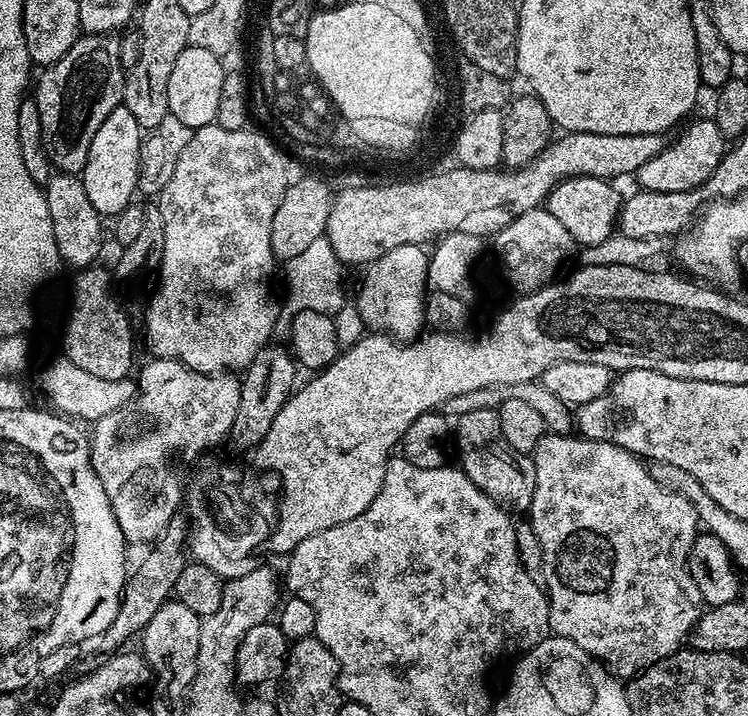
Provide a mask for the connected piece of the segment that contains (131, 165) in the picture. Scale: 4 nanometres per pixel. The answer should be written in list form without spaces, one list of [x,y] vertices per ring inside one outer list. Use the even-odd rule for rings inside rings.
[[[126,107],[115,108],[106,114],[106,122],[98,126],[98,134],[90,142],[90,150],[86,154],[86,166],[82,173],[86,198],[90,198],[90,206],[98,210],[101,217],[115,218],[128,204],[133,203],[140,183],[140,145],[142,143],[142,129],[138,118]]]

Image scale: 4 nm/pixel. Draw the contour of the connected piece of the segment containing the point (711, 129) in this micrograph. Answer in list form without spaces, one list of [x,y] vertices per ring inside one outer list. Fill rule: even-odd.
[[[715,119],[696,121],[685,136],[680,137],[672,144],[669,143],[646,166],[642,166],[634,173],[643,191],[661,192],[673,194],[678,191],[694,191],[701,184],[707,182],[714,174],[714,170],[720,164],[720,160],[726,151],[726,137],[722,130],[718,130]]]

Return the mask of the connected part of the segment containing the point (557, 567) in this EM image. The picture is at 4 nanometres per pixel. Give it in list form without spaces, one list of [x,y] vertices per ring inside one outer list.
[[[545,434],[531,454],[536,471],[534,482],[534,502],[530,509],[532,532],[540,543],[540,552],[544,555],[544,564],[556,575],[560,584],[547,585],[548,627],[553,633],[586,650],[595,660],[600,661],[613,676],[617,678],[635,678],[652,664],[662,658],[680,651],[692,635],[692,627],[698,622],[700,613],[705,607],[702,594],[699,593],[695,579],[689,568],[689,557],[698,535],[698,521],[694,506],[676,492],[669,492],[652,477],[649,465],[639,456],[619,448],[616,444],[601,440],[585,440],[576,434]]]

